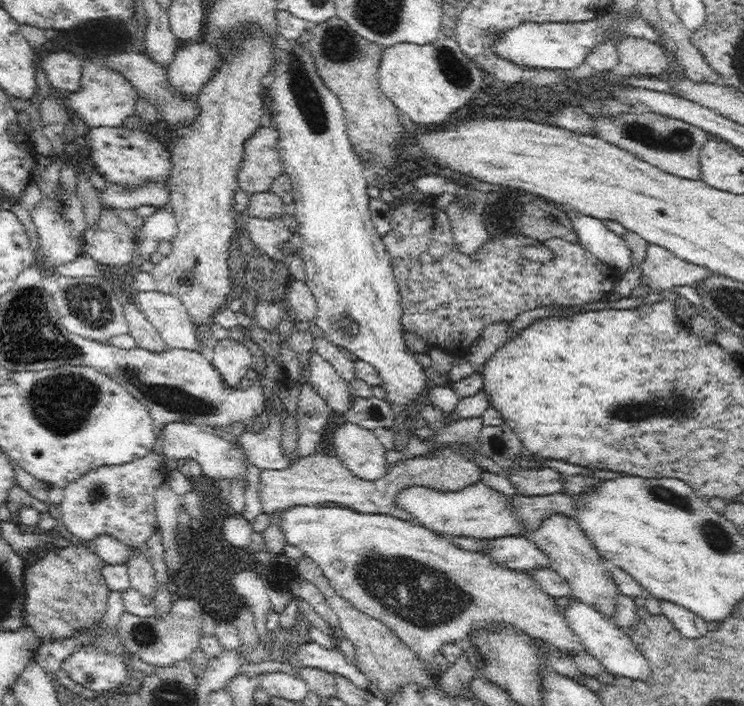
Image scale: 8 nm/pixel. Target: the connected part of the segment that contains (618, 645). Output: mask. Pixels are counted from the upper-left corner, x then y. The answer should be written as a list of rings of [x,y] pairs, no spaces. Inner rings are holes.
[[[573,599],[571,607],[566,610],[570,626],[585,643],[586,650],[594,656],[605,670],[616,677],[630,678],[634,682],[648,684],[653,677],[653,668],[646,655],[634,644],[631,633],[628,629],[616,624],[612,618],[594,610],[592,606]]]

